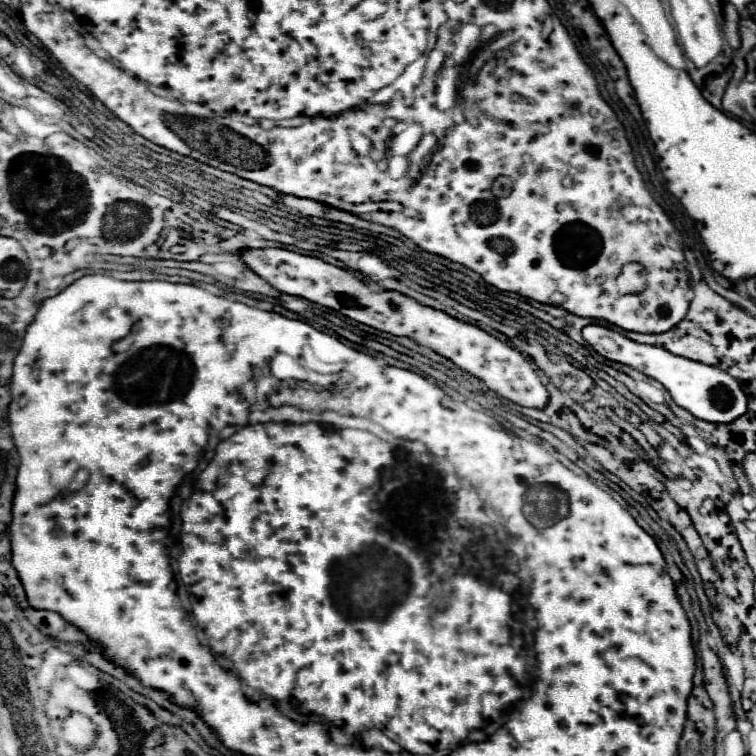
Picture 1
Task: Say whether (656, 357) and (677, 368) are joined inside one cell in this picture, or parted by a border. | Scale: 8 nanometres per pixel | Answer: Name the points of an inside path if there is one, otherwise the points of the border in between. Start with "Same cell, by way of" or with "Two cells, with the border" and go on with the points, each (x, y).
Same cell, by way of (668, 369)

